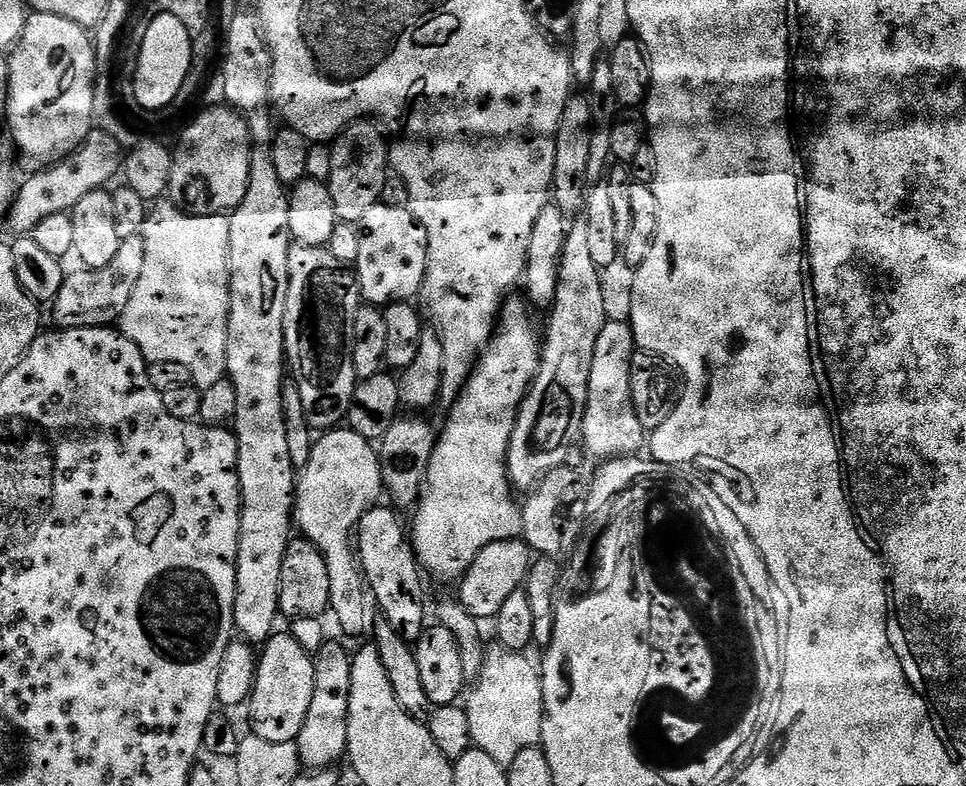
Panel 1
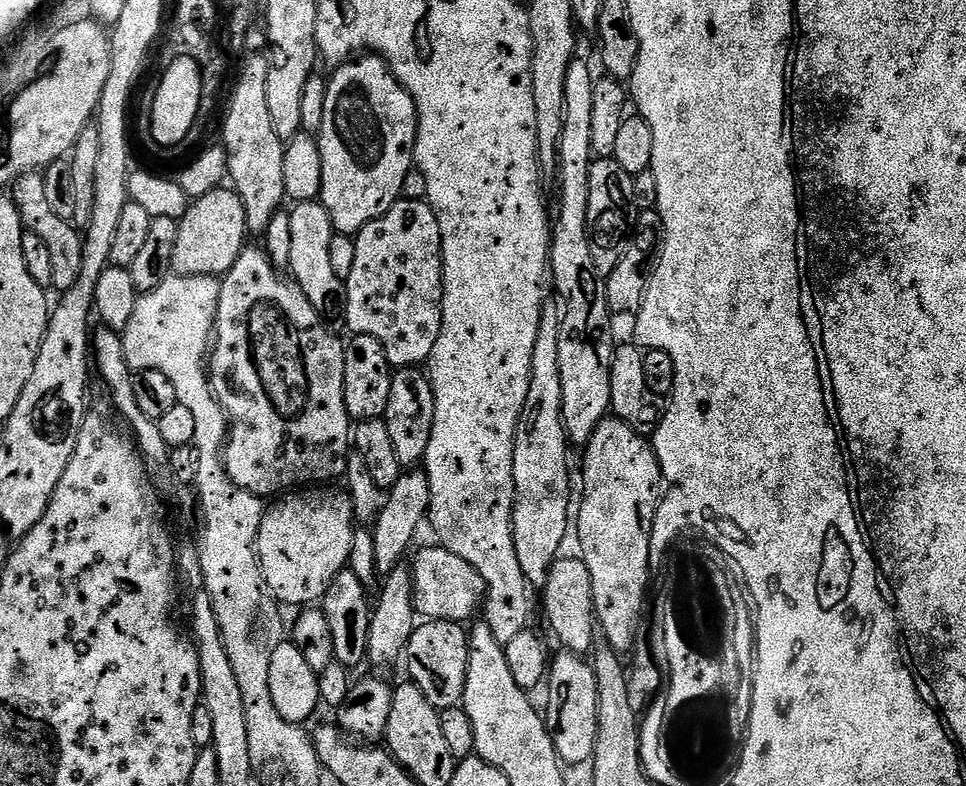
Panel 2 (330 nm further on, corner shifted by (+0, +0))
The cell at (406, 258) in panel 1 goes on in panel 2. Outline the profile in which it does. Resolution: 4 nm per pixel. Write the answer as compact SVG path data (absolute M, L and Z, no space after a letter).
M427 199L396 201L386 214L379 216L374 222L370 222L362 231L355 233L356 249L354 250L354 267L350 269L350 278L346 282L346 295L344 297L343 323L348 323L349 333L357 336L369 336L378 338L382 342L382 350L386 350L386 358L392 364L393 369L414 368L423 365L430 358L434 350L434 342L438 342L438 334L442 330L442 298L444 297L444 251L442 250L442 234L438 226L438 218L434 210L428 204Z

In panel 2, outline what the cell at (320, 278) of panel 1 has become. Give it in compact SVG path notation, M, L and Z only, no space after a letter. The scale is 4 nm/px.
M319 199L301 200L293 208L296 209L288 212L291 235L288 268L291 279L296 281L302 294L306 294L306 298L310 298L310 306L314 306L314 310L318 310L320 316L325 318L343 317L346 284L345 281L338 278L338 274L334 274L334 265L330 262L330 242L334 235L330 214Z

